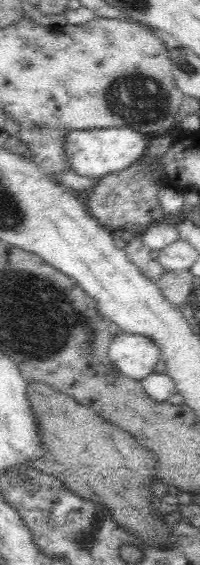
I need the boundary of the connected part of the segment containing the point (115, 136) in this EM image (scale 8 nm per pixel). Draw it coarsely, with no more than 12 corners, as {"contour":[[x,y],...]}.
{"contour":[[129,127],[70,130],[64,155],[98,180],[138,161],[144,134]]}

